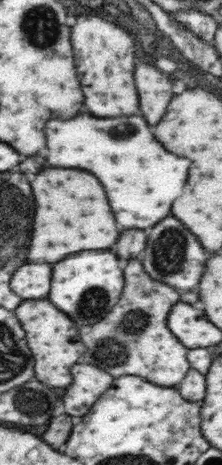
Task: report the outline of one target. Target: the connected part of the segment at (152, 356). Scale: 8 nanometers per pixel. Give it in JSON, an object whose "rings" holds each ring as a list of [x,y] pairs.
{"rings":[[[140,258],[126,262],[124,274],[124,302],[120,302],[120,306],[116,306],[116,310],[106,314],[100,322],[80,328],[80,338],[86,346],[86,352],[78,362],[92,364],[112,374],[112,378],[140,376],[148,378],[152,384],[172,388],[184,378],[188,370],[186,348],[166,328],[168,312],[178,304],[178,290],[164,282],[152,280],[144,272]]]}

